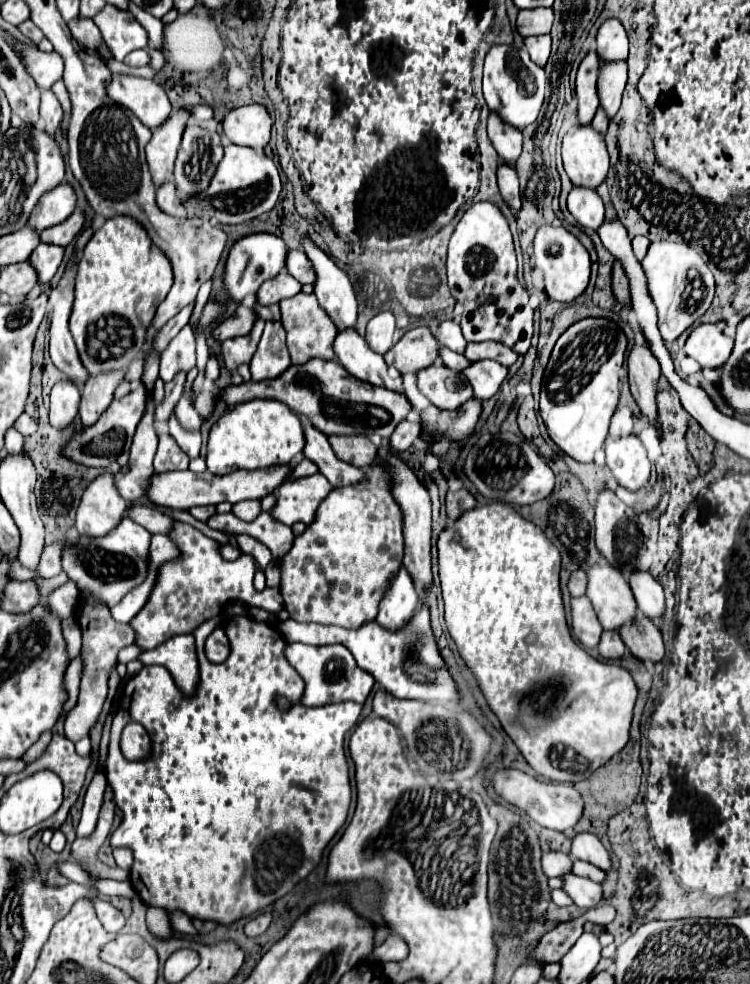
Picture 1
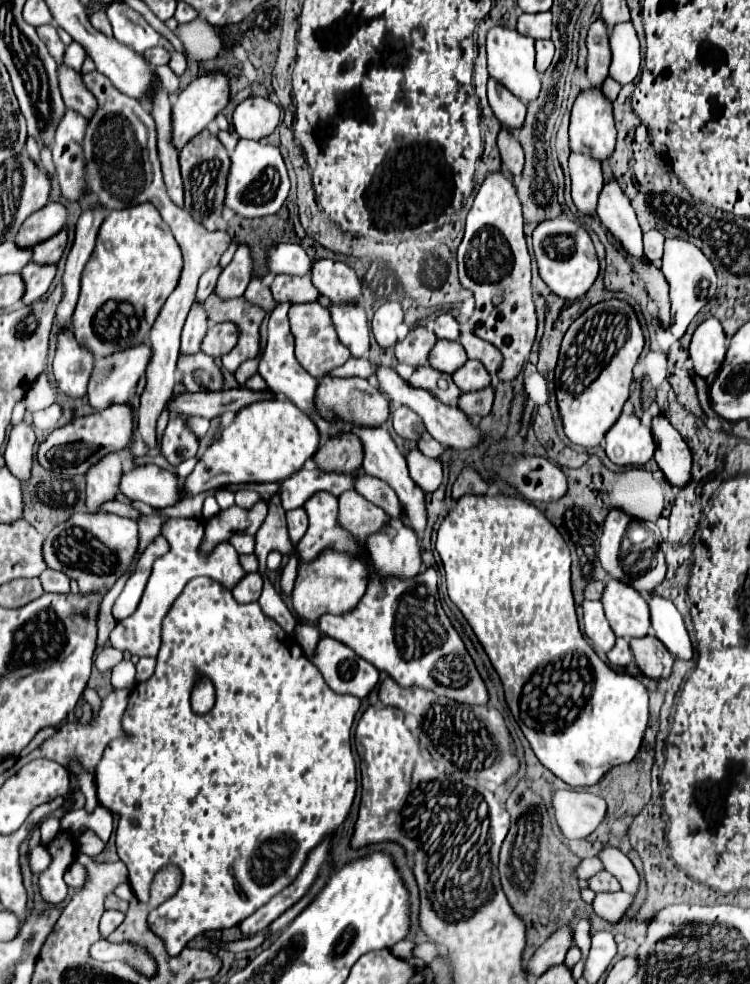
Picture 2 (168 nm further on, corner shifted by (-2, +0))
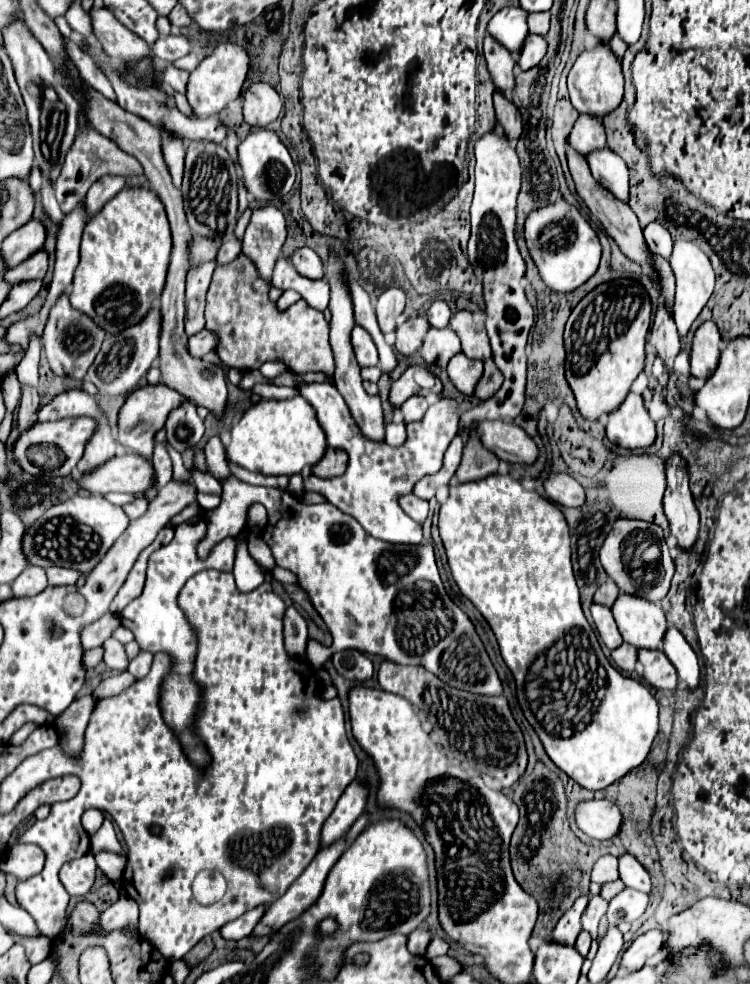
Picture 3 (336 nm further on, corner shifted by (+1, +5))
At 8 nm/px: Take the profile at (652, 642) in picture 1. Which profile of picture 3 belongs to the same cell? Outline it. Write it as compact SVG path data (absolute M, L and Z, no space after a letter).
M638 650L638 660L644 666L644 680L658 688L674 692L678 686L678 674L672 662L660 650Z

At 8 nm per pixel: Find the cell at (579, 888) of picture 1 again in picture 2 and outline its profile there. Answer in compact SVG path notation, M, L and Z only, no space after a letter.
M623 891L597 893L593 899L593 911L599 917L603 917L607 923L619 923L629 905L631 905L631 895Z

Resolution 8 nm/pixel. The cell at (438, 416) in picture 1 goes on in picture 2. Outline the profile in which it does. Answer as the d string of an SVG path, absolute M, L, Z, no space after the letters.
M493 387L491 389L481 389L479 393L463 393L459 397L459 409L473 419L477 417L487 417L491 413L493 405Z

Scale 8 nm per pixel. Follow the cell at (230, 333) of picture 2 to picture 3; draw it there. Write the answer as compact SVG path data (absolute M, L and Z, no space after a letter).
M202 330L202 332L198 332L196 336L192 336L188 340L186 348L188 348L190 356L202 358L204 354L208 354L216 348L216 336L212 336L212 332L208 332L208 330Z

